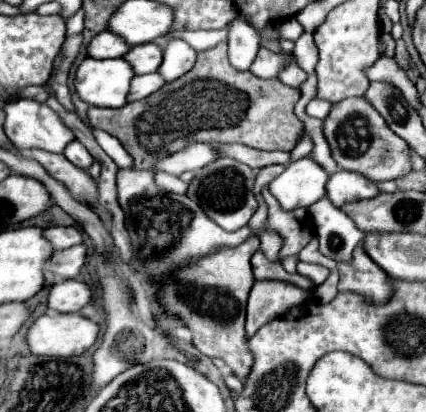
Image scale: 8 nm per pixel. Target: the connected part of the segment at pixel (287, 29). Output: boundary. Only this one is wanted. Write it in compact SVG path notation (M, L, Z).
M291 17L291 19L285 19L285 21L279 25L279 39L297 41L301 33L303 33L303 27L297 23L297 19L295 19L295 17Z

